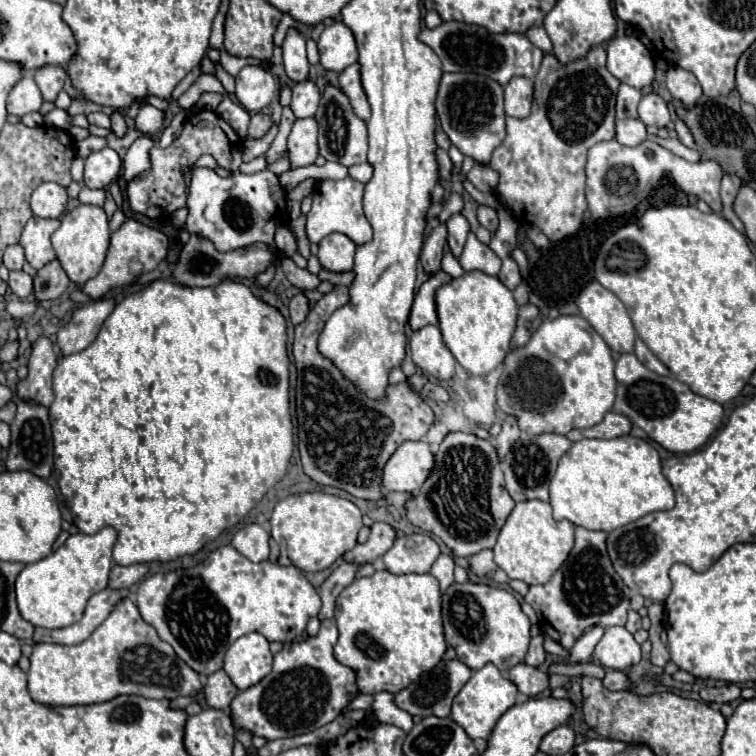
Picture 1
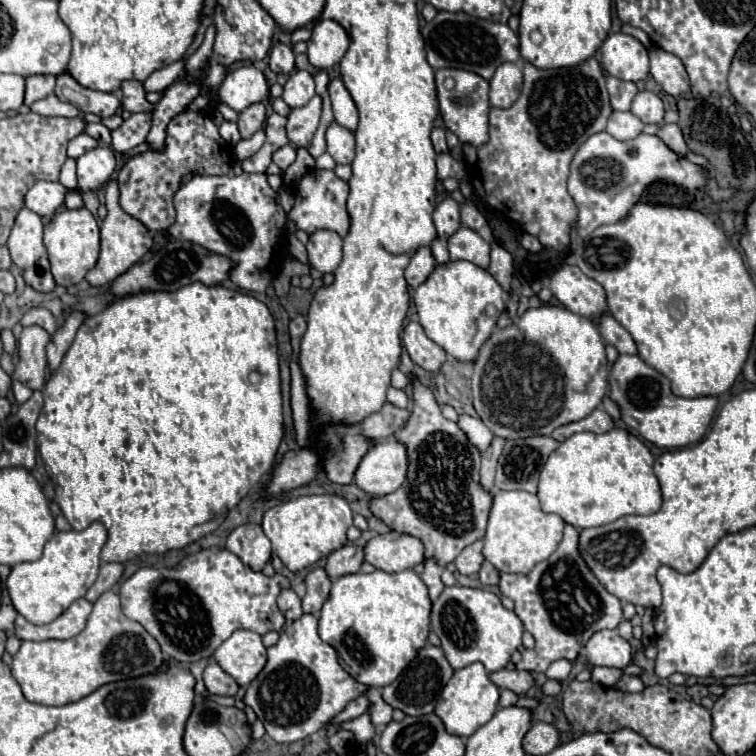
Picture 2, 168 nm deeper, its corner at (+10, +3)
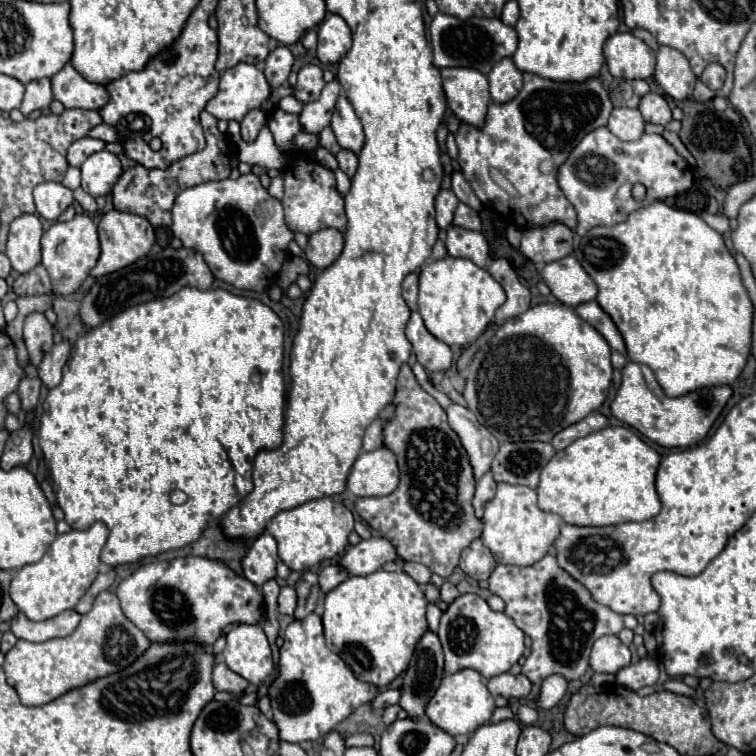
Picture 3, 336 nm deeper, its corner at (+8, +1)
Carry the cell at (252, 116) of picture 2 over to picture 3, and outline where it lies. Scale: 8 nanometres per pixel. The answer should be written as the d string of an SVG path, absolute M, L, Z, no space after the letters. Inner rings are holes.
M260 108L248 112L248 114L242 118L242 122L240 122L242 140L244 140L244 142L254 142L256 136L258 136L258 132L260 132L260 128L262 128L264 124L266 124L266 114L264 114Z

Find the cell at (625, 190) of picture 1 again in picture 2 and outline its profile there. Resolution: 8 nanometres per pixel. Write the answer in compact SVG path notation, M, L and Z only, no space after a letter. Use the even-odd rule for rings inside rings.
M608 132L592 134L578 148L570 164L568 176L568 194L574 198L578 206L578 236L584 238L602 224L622 220L630 212L630 208L640 200L642 192L658 180L686 186L688 190L704 188L708 184L708 178L704 176L700 166L672 152L658 136L640 134L634 140L620 142L612 138ZM578 178L586 178L582 190L578 188Z

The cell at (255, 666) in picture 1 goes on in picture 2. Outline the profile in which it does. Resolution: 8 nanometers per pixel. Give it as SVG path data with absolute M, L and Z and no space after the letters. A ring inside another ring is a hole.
M234 630L214 652L214 660L224 672L234 676L240 686L248 686L266 664L266 648L260 634L252 630Z

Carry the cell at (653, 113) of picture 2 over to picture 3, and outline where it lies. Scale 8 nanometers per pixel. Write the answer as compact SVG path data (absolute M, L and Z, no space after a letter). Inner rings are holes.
M648 92L640 100L638 110L640 110L644 122L650 122L650 124L662 124L662 126L666 126L672 120L668 102L660 94L656 94L656 92Z

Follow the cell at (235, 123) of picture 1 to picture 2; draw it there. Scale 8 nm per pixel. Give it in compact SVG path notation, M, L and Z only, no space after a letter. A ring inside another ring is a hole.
M222 122L220 126L220 136L230 142L230 144L236 144L240 140L240 132L238 132L238 126L234 122Z

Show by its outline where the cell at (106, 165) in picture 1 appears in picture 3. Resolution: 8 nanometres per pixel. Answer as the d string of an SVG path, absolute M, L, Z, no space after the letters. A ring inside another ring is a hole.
M102 150L86 158L80 166L82 170L82 188L92 196L106 196L118 176L122 174L122 166L116 154Z

